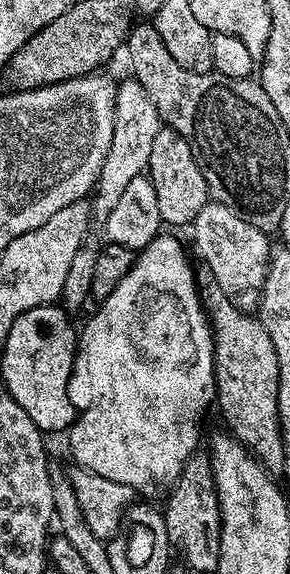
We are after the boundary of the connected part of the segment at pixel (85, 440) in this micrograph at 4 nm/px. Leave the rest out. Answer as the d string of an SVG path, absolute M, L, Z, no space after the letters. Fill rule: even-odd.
M162 232L157 238L151 240L144 250L134 257L131 272L119 280L119 288L111 292L100 303L101 306L89 318L85 327L80 327L77 340L77 355L73 361L73 371L69 377L69 399L74 411L79 412L73 419L72 426L67 431L69 437L69 450L78 467L89 470L93 474L103 476L107 480L115 480L119 484L127 484L138 495L161 494L176 484L181 476L181 468L194 457L197 446L197 429L201 426L201 417L208 406L214 405L217 396L217 372L213 361L213 328L201 301L199 287L195 277L195 266L189 263L185 250L177 238L172 238L169 232Z

